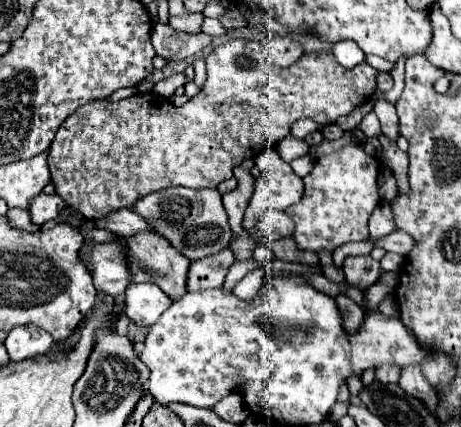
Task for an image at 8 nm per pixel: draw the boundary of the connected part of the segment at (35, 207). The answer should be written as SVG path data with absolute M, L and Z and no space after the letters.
M39 193L39 195L31 201L31 207L29 207L31 219L33 219L33 223L37 223L37 225L43 225L43 223L49 221L49 219L55 219L57 213L61 213L63 209L65 209L65 201L63 201L57 193L53 193L53 195Z

